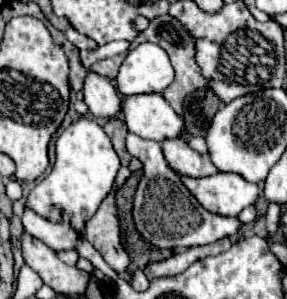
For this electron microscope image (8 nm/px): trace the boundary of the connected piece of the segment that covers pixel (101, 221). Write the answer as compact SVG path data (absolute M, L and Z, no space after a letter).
M122 167L118 173L118 179L115 179L112 193L102 201L100 209L96 215L86 223L84 227L84 239L92 243L92 247L104 257L104 261L116 271L128 271L130 267L130 255L124 251L122 241L120 241L120 213L116 207L116 191L126 183L130 177L130 169Z

